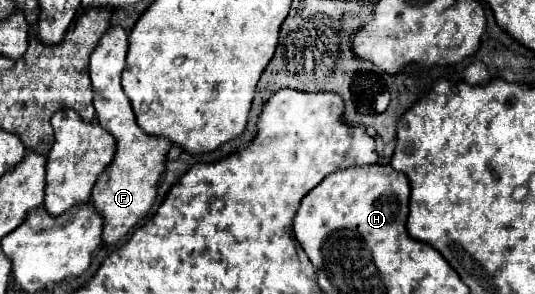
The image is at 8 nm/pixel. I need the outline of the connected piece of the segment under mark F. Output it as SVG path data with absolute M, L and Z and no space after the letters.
M110 26L100 44L90 56L90 80L94 90L94 108L100 126L104 126L116 140L116 156L112 164L100 174L92 188L92 206L102 216L102 242L116 244L120 242L134 224L148 214L150 206L156 200L156 184L160 180L160 172L164 170L166 154L170 150L170 140L148 136L136 124L130 100L126 98L120 86L120 74L126 68L126 52L128 52L128 36L124 28Z

